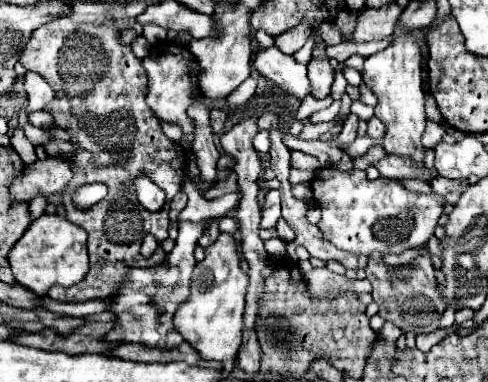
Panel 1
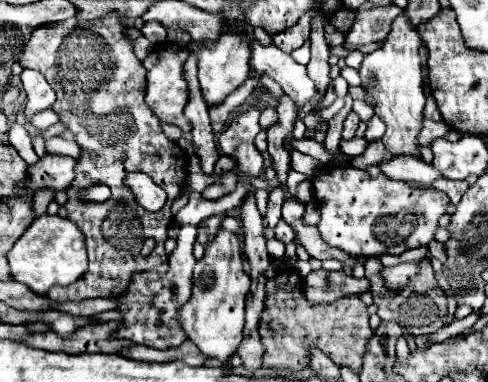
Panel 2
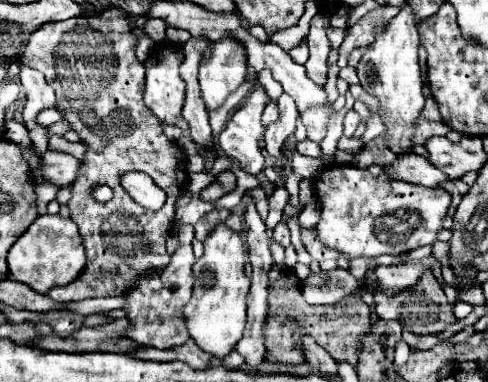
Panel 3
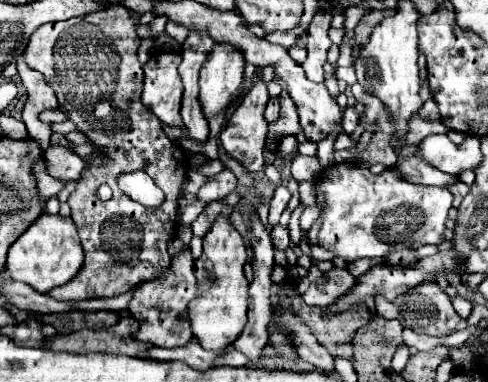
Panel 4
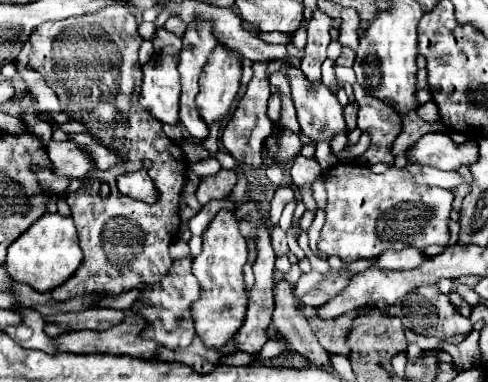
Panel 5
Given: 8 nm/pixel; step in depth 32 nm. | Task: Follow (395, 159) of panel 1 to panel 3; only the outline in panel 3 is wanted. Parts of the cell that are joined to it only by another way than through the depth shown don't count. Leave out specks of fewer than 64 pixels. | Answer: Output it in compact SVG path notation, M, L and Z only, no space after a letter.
M402 154L392 164L382 168L394 180L404 180L404 182L422 184L422 186L436 186L438 182L448 180L436 166L432 166L426 158L418 154Z

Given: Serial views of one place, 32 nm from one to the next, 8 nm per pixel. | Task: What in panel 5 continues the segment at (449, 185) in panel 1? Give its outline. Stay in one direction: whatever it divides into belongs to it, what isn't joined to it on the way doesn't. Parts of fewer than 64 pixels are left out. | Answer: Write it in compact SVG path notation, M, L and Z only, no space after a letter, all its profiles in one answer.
M462 183L459 186L456 186L452 192L454 192L454 202L452 202L452 206L454 206L454 210L458 212L462 200L471 192L471 186L467 183Z

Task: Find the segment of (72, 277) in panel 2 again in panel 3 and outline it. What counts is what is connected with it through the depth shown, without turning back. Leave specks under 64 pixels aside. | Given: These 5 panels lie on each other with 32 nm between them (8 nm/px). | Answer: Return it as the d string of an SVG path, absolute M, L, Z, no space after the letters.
M38 216L32 226L20 236L20 240L8 252L10 278L28 284L34 292L46 294L54 286L66 286L76 280L86 268L86 252L82 236L70 218L62 216Z

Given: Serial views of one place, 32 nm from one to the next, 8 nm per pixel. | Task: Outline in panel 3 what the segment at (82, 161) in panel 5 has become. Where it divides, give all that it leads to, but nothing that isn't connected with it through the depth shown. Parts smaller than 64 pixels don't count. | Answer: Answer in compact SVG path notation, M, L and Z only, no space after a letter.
M48 150L40 158L40 166L36 170L32 170L32 180L34 180L34 184L40 184L44 178L54 186L64 188L76 180L78 166L80 166L80 162L74 156Z

